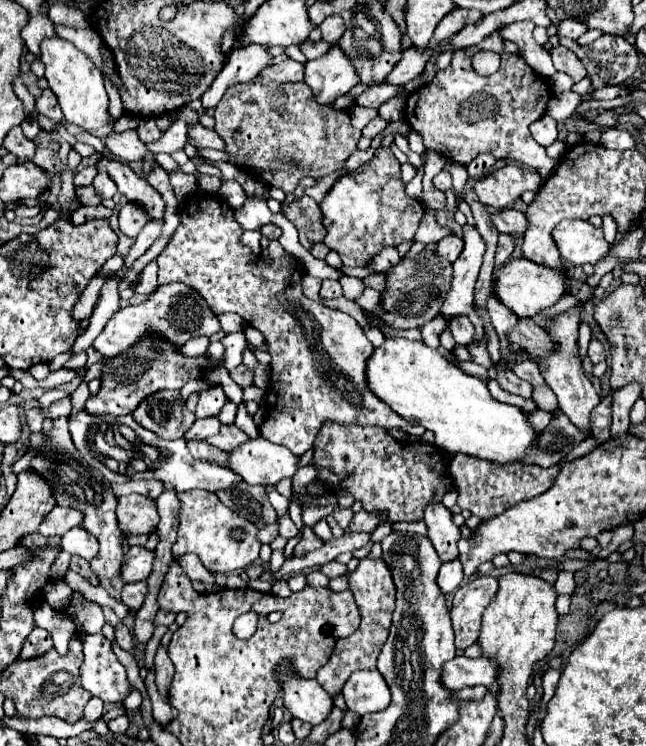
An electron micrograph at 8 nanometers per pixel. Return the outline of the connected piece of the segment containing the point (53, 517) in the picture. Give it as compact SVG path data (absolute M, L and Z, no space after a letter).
M54 507L38 527L38 533L44 537L62 537L66 531L70 531L74 525L80 525L84 515L80 511L70 507Z

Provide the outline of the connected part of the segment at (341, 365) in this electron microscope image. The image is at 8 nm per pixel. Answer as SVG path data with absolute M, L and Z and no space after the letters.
M194 193L182 201L180 207L180 225L176 227L168 247L156 259L158 263L158 283L184 283L194 289L216 313L236 313L246 319L248 325L256 327L264 335L264 343L272 357L272 381L268 383L266 407L268 417L260 425L260 435L270 443L288 447L296 457L304 455L324 421L336 423L356 423L356 425L376 425L382 429L401 429L408 435L421 437L426 429L421 425L412 425L396 415L385 403L380 403L364 383L364 361L372 353L372 343L366 339L362 327L346 313L328 309L316 301L310 301L302 293L302 265L286 255L282 259L272 259L268 253L254 255L250 247L238 243L242 227L234 219L234 209L226 203L224 197L212 193Z

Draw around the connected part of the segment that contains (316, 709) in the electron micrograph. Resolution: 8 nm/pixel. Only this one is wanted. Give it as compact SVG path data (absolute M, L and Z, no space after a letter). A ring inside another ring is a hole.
M288 659L276 667L276 679L284 691L284 707L292 717L310 725L318 725L330 715L332 699L328 699L328 693L320 687L320 683L316 683L316 679L304 679L296 675Z

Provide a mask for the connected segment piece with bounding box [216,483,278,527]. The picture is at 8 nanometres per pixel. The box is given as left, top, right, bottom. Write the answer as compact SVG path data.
M236 483L236 487L232 487L230 491L218 491L216 495L226 507L234 509L256 527L264 527L266 523L274 523L278 519L276 511L268 501L266 489L260 485Z

